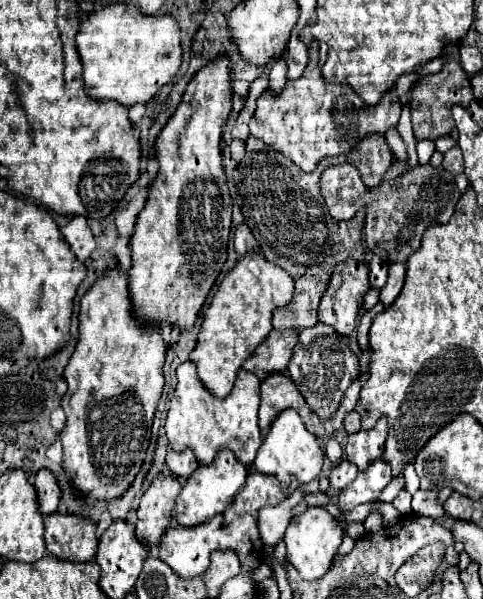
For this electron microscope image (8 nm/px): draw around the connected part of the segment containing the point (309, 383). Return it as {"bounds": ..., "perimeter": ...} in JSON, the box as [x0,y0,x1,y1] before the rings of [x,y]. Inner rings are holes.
{"bounds":[288,337,360,419],"perimeter":[[[344,337],[344,349],[294,349],[288,373],[292,381],[300,387],[300,393],[304,395],[310,409],[318,417],[328,419],[336,413],[344,397],[344,391],[360,375],[360,367],[358,367],[358,357],[350,351],[348,339]]]}

